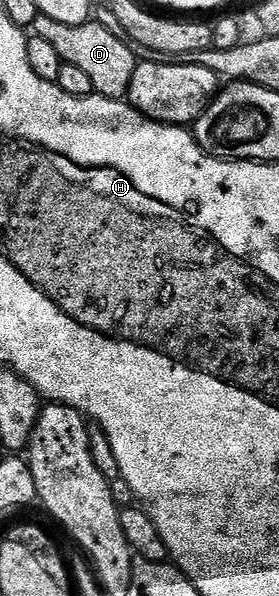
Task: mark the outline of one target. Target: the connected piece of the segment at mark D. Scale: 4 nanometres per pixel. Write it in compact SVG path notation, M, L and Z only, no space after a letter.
M39 16L35 19L33 32L57 49L64 64L77 66L84 71L92 79L98 95L110 100L123 100L129 90L129 82L133 82L133 70L137 63L136 49L114 27L106 28L103 24L95 23L65 26L65 22L53 22L53 18Z

